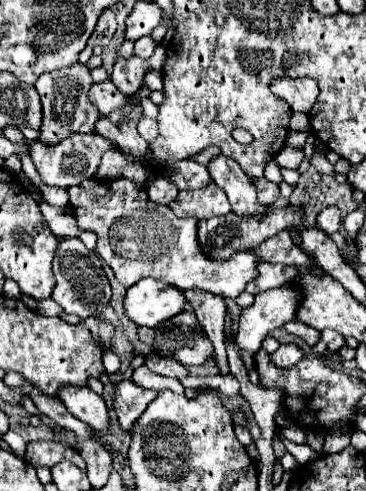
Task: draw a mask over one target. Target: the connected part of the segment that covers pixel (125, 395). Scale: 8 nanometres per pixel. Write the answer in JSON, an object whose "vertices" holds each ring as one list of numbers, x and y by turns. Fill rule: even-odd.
{"vertices":[[124,379,116,385,114,391,114,411,120,419,120,425,128,431,134,427,134,421,140,417,142,411,146,411,146,405,154,401,158,391,138,387,132,379]]}

